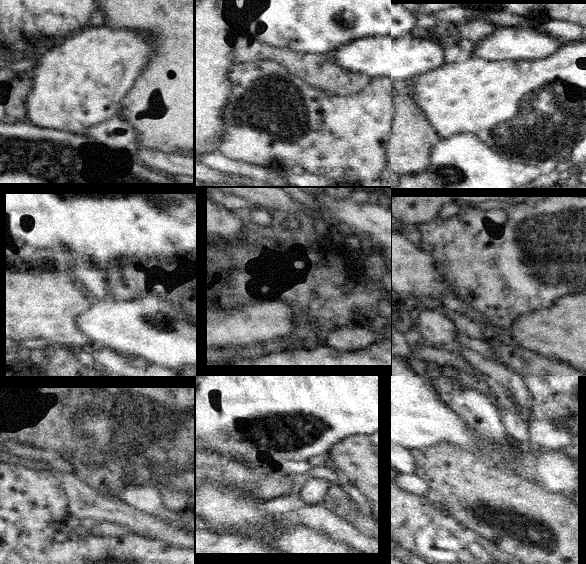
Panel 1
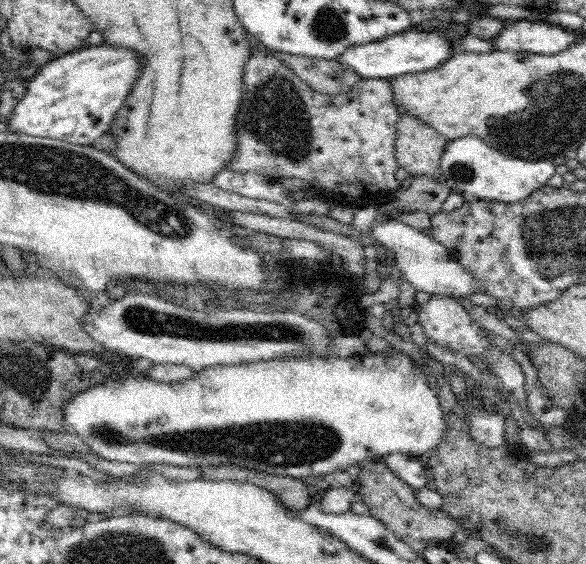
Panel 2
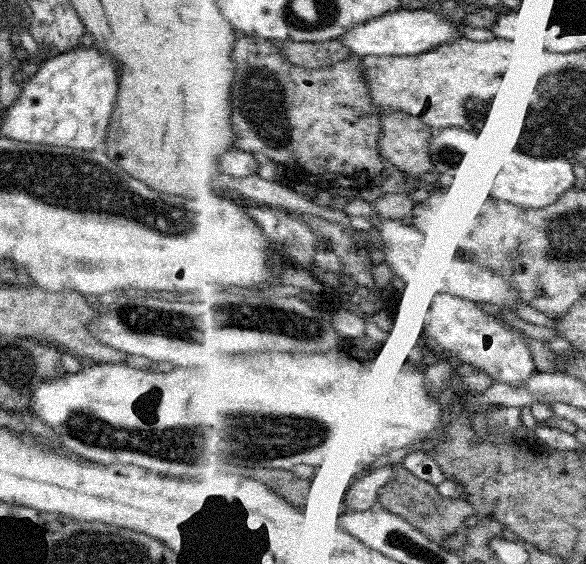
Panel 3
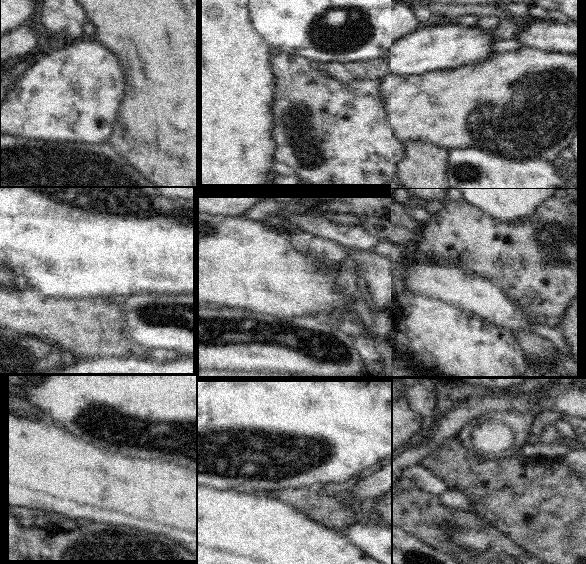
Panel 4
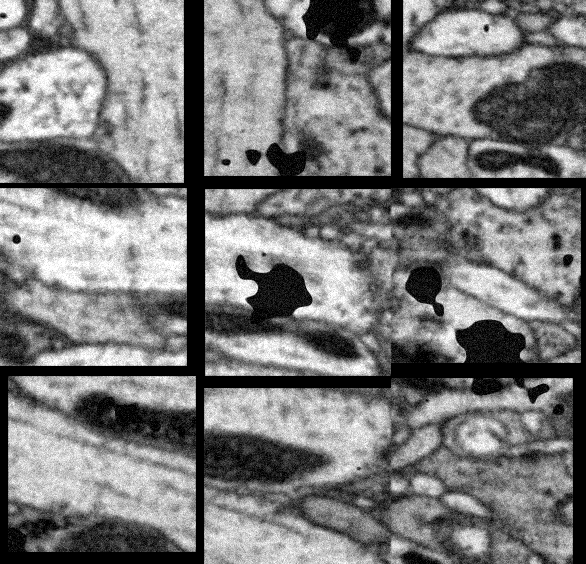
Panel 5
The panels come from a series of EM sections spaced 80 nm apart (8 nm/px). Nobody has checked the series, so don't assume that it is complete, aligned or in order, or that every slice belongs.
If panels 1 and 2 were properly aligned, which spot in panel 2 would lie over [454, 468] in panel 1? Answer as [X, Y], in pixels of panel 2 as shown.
[461, 476]

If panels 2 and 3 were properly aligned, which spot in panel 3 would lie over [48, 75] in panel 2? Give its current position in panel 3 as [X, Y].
[52, 72]

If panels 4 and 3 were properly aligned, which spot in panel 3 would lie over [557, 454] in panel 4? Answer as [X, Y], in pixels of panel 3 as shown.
[559, 446]

